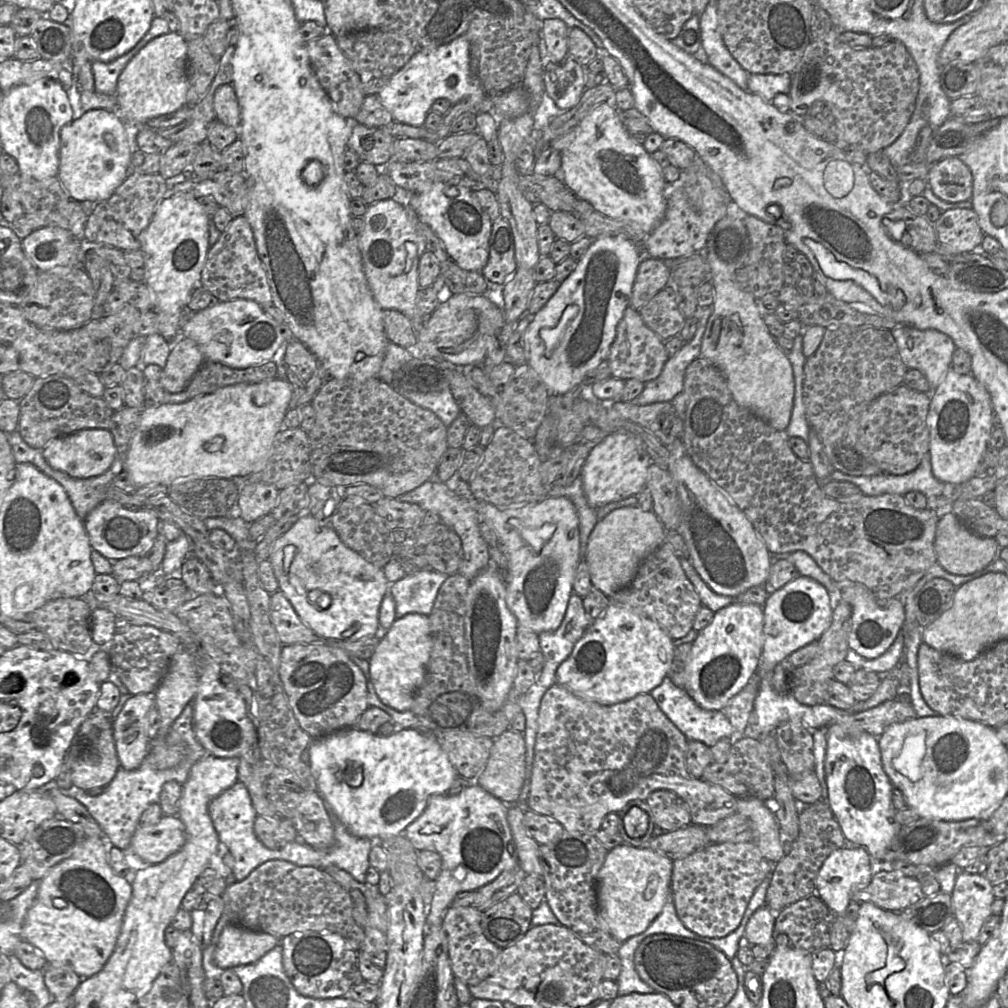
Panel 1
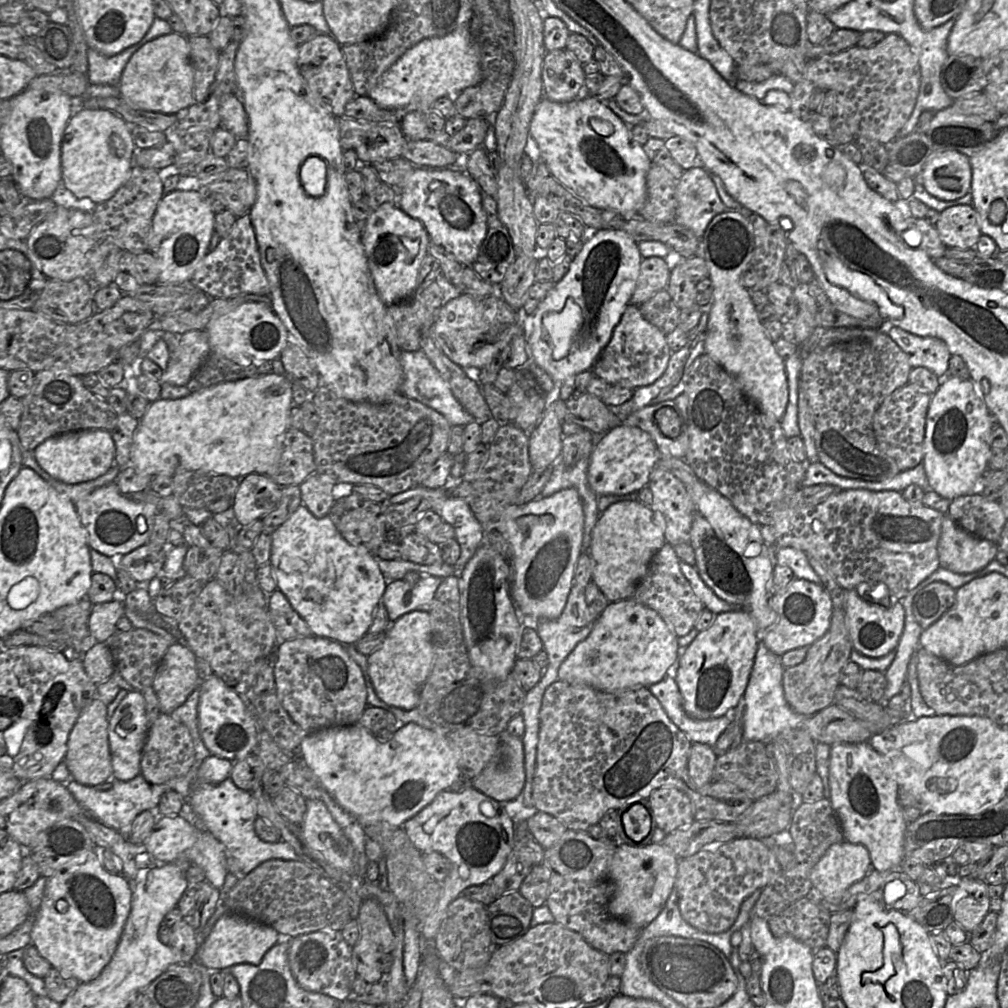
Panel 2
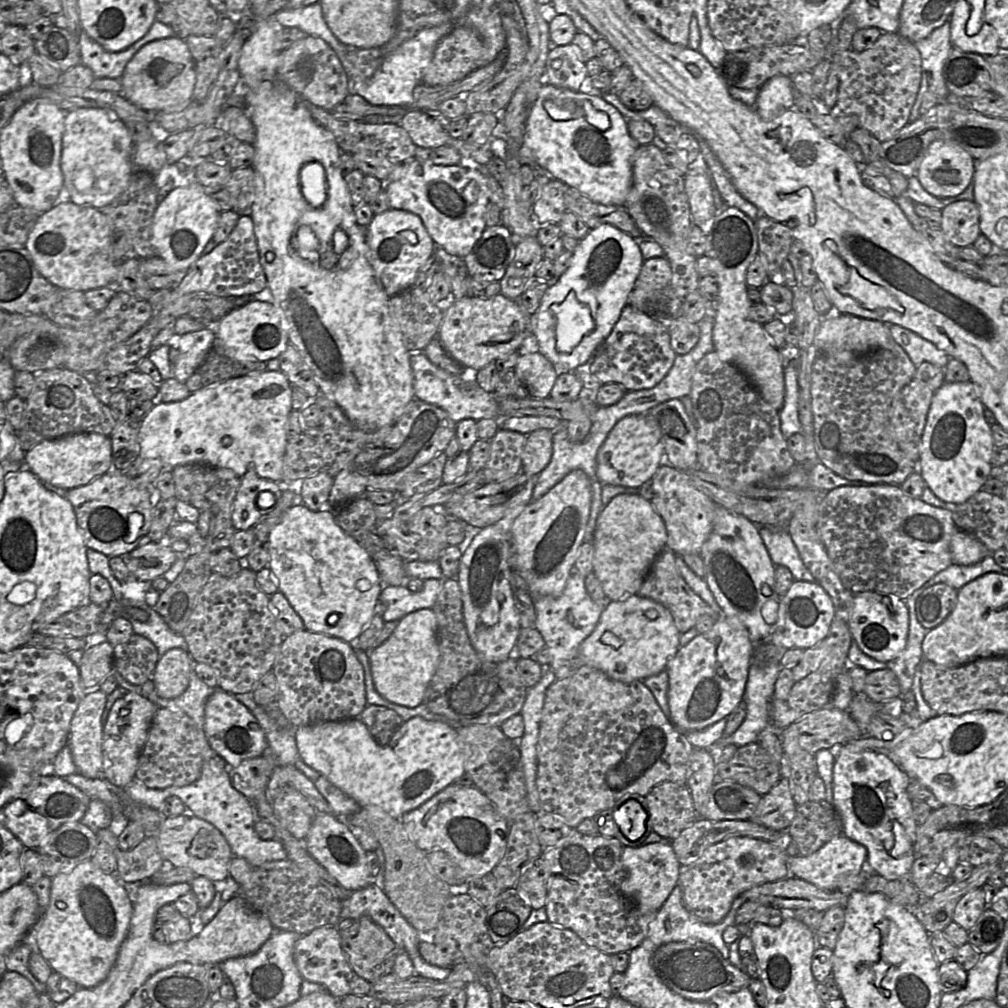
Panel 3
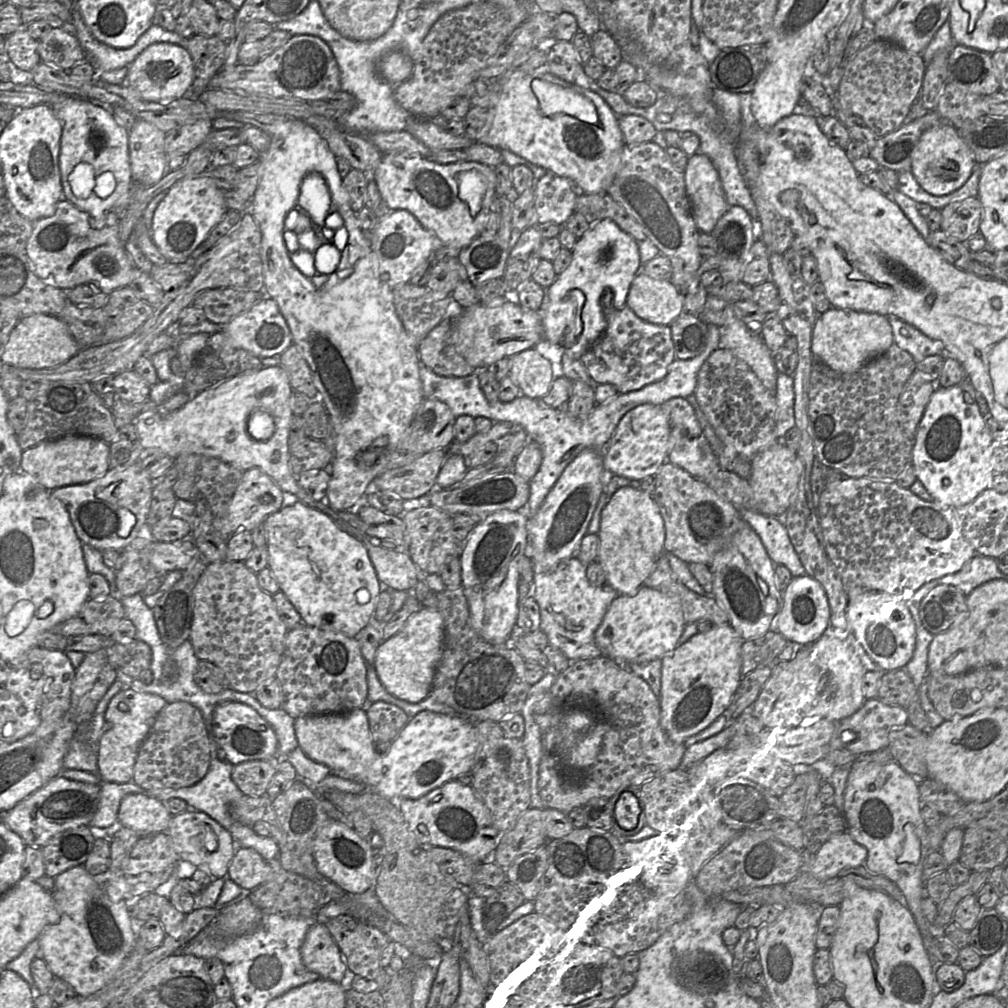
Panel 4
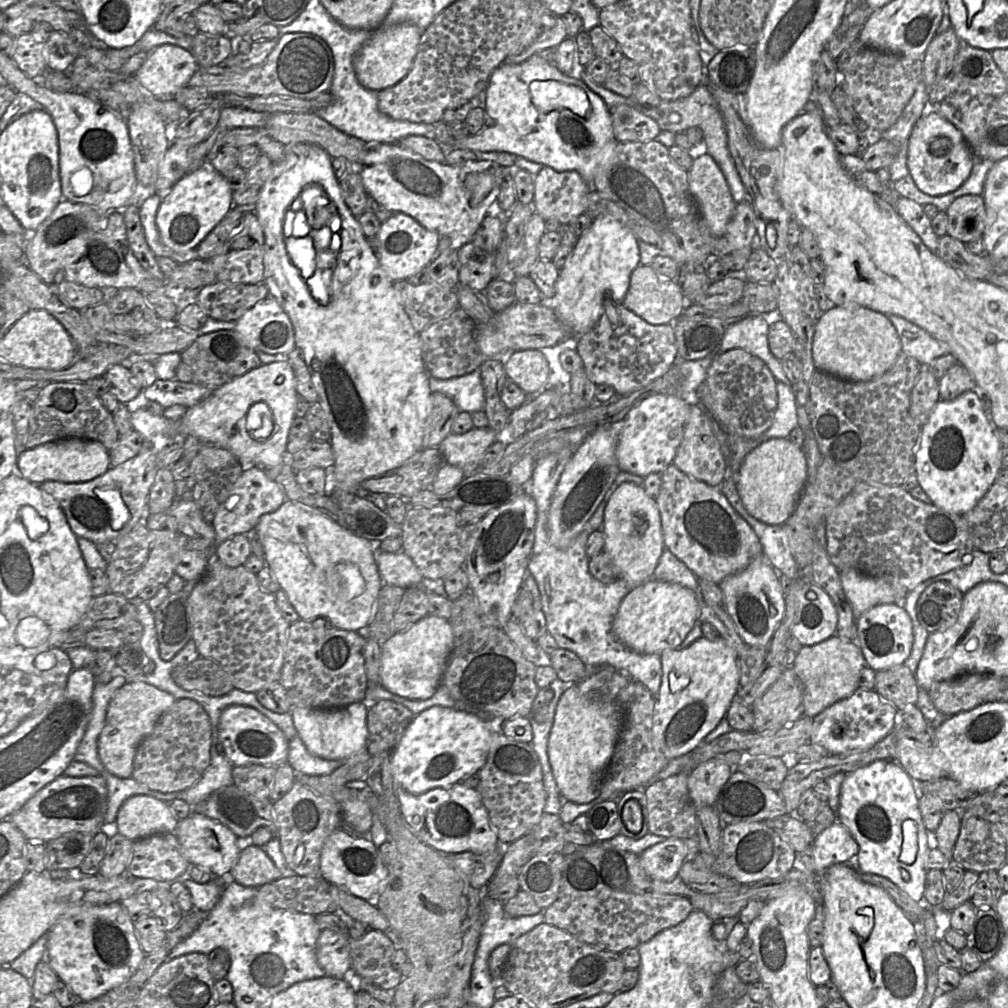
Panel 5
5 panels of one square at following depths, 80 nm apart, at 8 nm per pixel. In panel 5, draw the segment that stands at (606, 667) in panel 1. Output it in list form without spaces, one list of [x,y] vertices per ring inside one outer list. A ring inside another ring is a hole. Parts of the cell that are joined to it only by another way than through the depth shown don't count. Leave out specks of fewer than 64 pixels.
[[[649,579],[633,587],[622,599],[613,621],[613,633],[625,645],[645,654],[677,649],[698,621],[699,595],[680,584]]]

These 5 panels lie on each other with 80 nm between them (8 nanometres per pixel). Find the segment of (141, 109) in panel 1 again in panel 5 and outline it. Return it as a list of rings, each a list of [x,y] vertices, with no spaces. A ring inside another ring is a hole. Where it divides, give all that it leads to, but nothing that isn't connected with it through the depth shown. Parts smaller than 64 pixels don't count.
[[[163,44],[154,48],[142,66],[134,74],[135,79],[156,98],[160,100],[173,99],[179,89],[187,86],[199,65],[191,52],[182,47]]]

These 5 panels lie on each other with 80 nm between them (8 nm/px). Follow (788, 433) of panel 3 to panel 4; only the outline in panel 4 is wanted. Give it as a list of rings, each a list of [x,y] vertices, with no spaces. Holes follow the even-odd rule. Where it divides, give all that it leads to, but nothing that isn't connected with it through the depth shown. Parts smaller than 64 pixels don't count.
[[[778,373],[776,402],[775,436],[780,441],[784,439],[789,430],[796,426],[794,414],[794,378],[792,376]]]

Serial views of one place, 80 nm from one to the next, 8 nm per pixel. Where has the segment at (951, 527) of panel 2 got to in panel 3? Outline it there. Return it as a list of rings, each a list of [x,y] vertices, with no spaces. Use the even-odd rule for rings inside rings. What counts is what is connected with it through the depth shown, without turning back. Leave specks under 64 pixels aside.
[[[956,529],[950,540],[950,553],[953,563],[972,565],[992,554],[981,541]]]

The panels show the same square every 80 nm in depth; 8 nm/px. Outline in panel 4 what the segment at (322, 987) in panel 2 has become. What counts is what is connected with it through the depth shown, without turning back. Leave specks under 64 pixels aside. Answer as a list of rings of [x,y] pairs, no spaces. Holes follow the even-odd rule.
[[[316,924],[307,933],[300,949],[305,967],[323,979],[341,984],[350,970],[344,956],[325,924]]]

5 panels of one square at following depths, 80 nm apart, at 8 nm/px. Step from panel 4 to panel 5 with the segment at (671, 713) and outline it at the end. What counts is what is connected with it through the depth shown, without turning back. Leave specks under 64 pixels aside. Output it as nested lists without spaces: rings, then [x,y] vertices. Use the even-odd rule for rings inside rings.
[[[702,636],[686,648],[668,649],[659,656],[662,680],[652,733],[663,754],[674,759],[699,747],[726,716],[739,690],[738,655],[722,638],[711,641]]]

